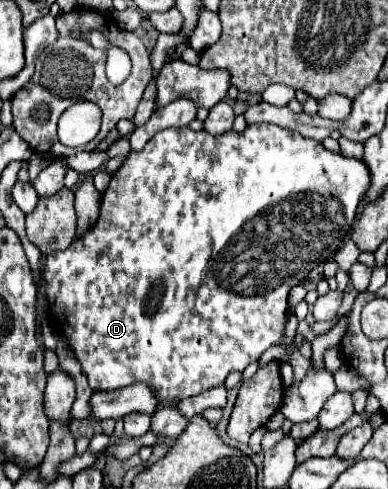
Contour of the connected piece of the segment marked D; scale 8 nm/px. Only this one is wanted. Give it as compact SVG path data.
M252 124L248 126L244 132L226 132L226 134L220 134L220 136L212 136L204 130L200 132L194 132L190 128L168 128L164 132L158 132L146 146L144 150L140 152L130 152L128 158L122 162L122 166L114 172L112 180L110 180L110 186L106 188L106 192L102 194L102 204L100 204L100 218L96 220L96 224L84 234L84 236L76 236L74 242L66 248L66 250L56 250L56 252L50 252L46 254L44 258L44 268L42 268L42 282L44 282L44 290L46 290L46 298L50 302L50 308L52 308L52 314L64 314L64 324L60 324L60 334L66 338L74 358L80 362L86 378L88 378L88 384L94 392L100 392L100 390L118 390L118 388L126 388L126 386L132 386L136 382L144 382L148 384L148 388L154 392L156 400L158 402L168 402L168 400L184 400L188 396L194 396L194 394L200 394L204 390L210 390L210 388L216 388L216 386L222 386L226 376L230 372L242 372L246 366L250 366L252 362L256 362L270 346L278 344L282 338L284 338L284 328L286 328L286 312L288 312L288 304L286 304L286 298L288 298L288 292L300 284L314 268L320 268L324 266L328 260L332 260L332 256L336 254L336 250L344 244L344 240L348 238L350 230L352 230L352 224L354 224L354 218L356 218L356 212L358 212L358 206L362 202L362 198L366 196L370 188L370 168L366 166L364 160L358 160L358 158L348 158L340 152L330 152L326 150L320 142L316 140L304 140L300 134L288 130L288 128L280 128L276 124Z

